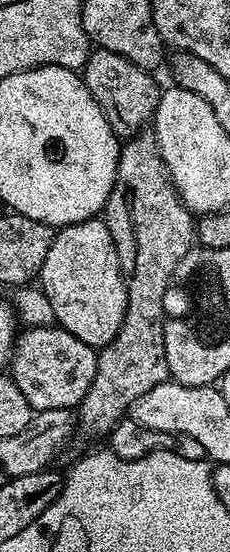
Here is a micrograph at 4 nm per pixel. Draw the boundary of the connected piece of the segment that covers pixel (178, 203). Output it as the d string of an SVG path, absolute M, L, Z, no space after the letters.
M139 131L121 146L116 179L106 201L104 220L114 240L118 262L122 268L122 278L126 284L126 310L124 323L120 323L120 331L114 336L112 343L101 346L92 387L88 387L88 395L84 395L81 405L76 409L80 418L80 429L86 433L102 435L109 434L110 430L133 410L134 404L144 395L148 395L148 391L152 391L152 387L164 383L170 377L168 359L164 355L164 331L168 320L166 292L170 289L170 280L178 273L179 263L190 254L196 241L195 218L174 190L170 172L162 162L153 132Z

